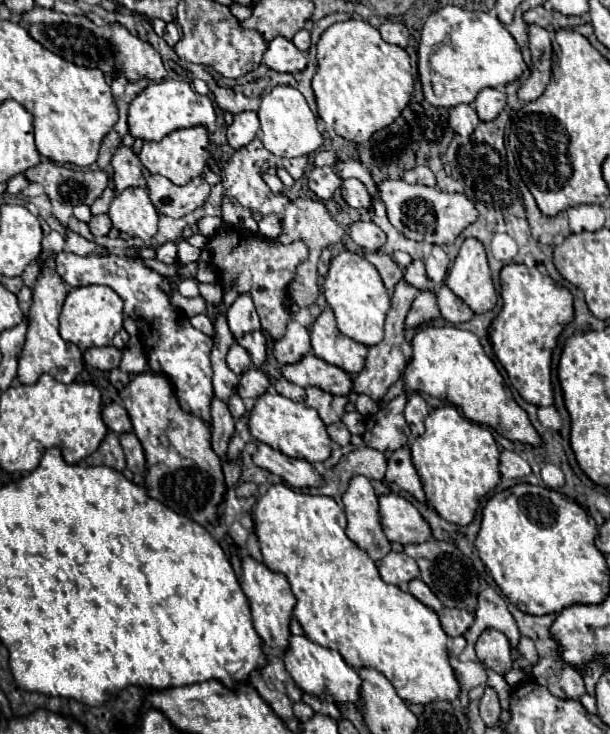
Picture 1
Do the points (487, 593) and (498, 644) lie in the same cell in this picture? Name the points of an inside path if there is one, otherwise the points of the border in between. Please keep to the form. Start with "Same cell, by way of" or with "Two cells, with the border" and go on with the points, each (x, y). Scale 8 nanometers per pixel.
Two cells, with the border (479, 661), (476, 656), (476, 642), (480, 634), (484, 630), (488, 630), (488, 628), (503, 632), (510, 641), (511, 649), (514, 652)

